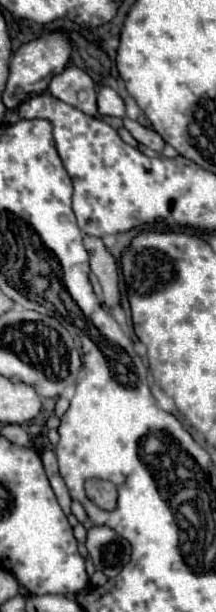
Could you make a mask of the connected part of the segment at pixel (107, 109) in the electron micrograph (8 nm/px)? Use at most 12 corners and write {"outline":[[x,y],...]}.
{"outline":[[107,86],[97,92],[99,114],[125,116],[125,104]]}

